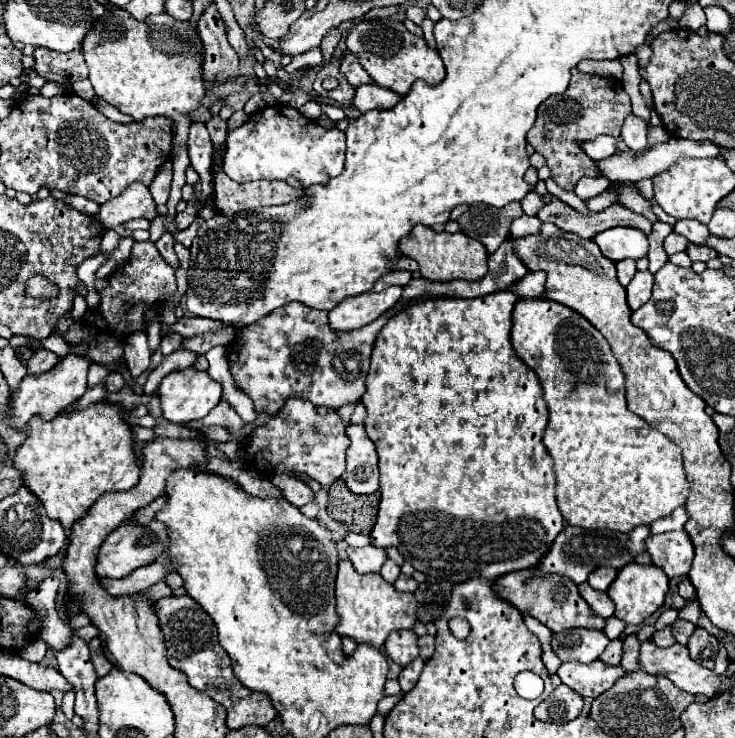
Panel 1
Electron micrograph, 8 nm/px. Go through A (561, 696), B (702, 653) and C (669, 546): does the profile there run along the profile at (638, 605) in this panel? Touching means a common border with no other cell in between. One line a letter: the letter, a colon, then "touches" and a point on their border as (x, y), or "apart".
A: apart
B: apart
C: touches (662, 570)

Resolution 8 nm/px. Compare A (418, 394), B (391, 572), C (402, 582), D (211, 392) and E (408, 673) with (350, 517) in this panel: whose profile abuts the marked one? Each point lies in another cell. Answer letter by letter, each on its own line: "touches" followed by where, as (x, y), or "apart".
A: touches (377, 512)
B: apart
C: apart
D: apart
E: apart

